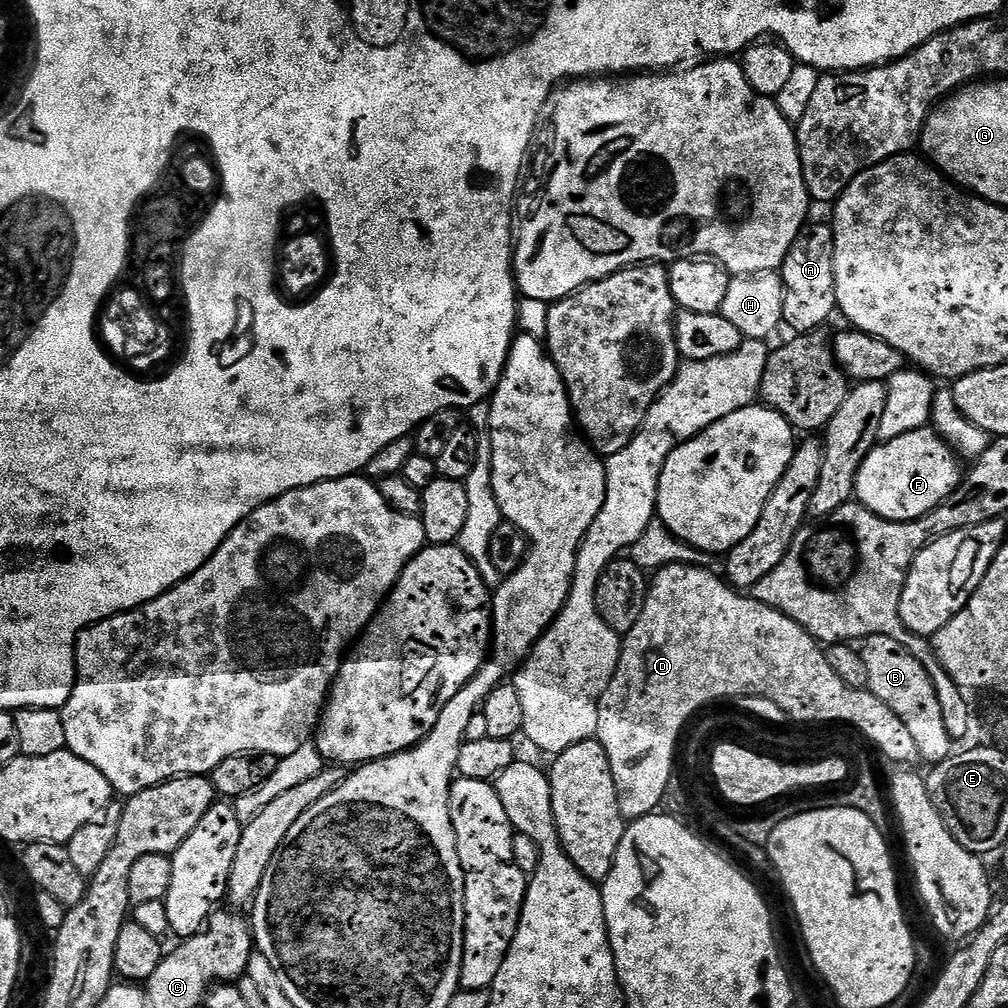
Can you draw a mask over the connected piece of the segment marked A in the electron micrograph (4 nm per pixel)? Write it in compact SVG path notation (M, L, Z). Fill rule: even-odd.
M805 223L778 271L784 283L784 319L796 334L815 332L837 311L834 290L834 234L831 223Z

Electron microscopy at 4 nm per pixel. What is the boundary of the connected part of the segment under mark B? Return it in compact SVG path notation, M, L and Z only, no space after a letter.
M870 636L863 641L860 658L866 666L866 678L868 679L867 691L873 692L882 702L886 702L890 706L890 710L894 710L894 714L898 714L898 718L902 718L902 722L906 722L906 730L910 730L910 734L914 737L914 742L918 742L920 747L920 760L929 765L941 764L946 757L953 755L954 742L950 738L950 734L946 734L946 722L942 719L942 706L938 702L938 694L936 693L936 681L931 671L920 665L920 660L915 656L909 645L894 642L894 638L886 638L885 636Z

